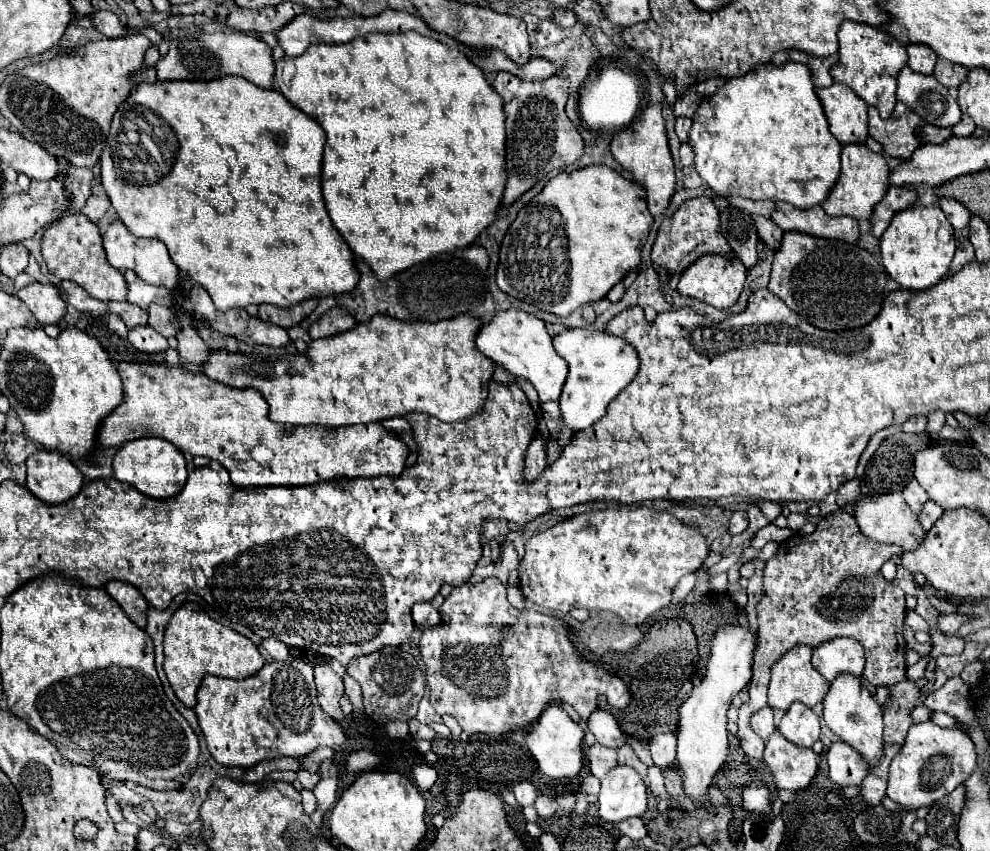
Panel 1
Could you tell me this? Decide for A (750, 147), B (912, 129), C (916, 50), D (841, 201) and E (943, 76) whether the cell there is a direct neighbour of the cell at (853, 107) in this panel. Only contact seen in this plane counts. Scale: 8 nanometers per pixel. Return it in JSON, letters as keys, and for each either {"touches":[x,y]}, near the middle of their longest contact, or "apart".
{"A":{"touches":[826,119]},"B":{"touches":[867,120]},"C":"apart","D":{"touches":[853,143]},"E":"apart"}

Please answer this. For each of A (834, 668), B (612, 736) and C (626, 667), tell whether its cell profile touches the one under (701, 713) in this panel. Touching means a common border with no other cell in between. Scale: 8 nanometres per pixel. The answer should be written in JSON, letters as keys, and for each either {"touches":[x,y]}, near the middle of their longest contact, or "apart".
{"A":"apart","B":"apart","C":{"touches":[679,708]}}

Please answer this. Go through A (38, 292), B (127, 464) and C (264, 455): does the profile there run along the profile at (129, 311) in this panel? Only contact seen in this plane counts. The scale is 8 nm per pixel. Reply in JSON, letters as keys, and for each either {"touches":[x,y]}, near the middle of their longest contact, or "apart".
{"A":"apart","B":"apart","C":"apart"}

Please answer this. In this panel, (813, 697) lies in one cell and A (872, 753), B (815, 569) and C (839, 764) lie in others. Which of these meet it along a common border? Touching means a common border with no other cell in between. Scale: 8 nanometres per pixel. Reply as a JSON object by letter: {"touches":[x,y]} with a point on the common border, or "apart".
{"A":{"touches":[827,692]},"B":{"touches":[776,662]},"C":"apart"}

